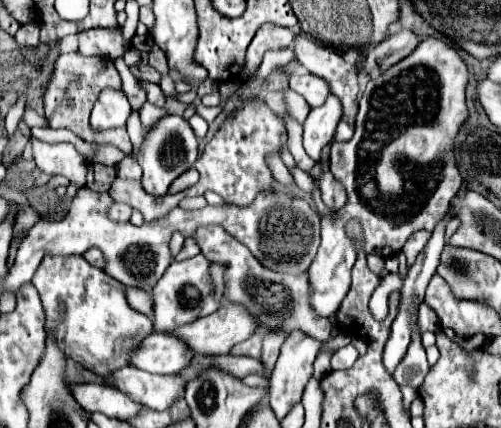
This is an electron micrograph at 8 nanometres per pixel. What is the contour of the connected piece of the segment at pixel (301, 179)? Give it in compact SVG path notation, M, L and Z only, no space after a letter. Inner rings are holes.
M295 167L295 169L291 169L291 173L293 173L293 177L295 177L295 183L297 183L297 187L299 189L303 189L305 193L313 193L315 189L319 189L317 187L317 181L313 181L305 171L301 171L299 167Z

